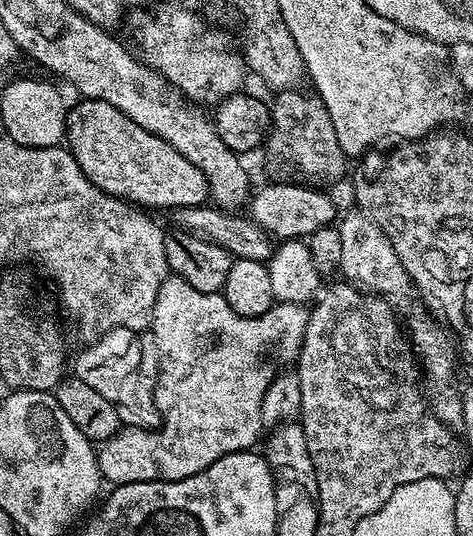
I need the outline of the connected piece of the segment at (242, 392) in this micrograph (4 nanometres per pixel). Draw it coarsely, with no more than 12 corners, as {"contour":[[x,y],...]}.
{"contour":[[174,276],[149,327],[158,428],[97,450],[115,486],[251,450],[306,305],[237,316]]}

